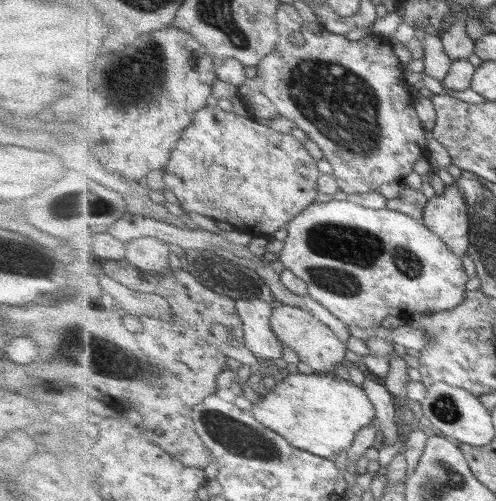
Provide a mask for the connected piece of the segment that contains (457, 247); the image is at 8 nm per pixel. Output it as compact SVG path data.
M453 183L446 186L443 195L430 199L422 220L433 231L438 232L451 250L459 256L470 255L471 211L465 192Z

